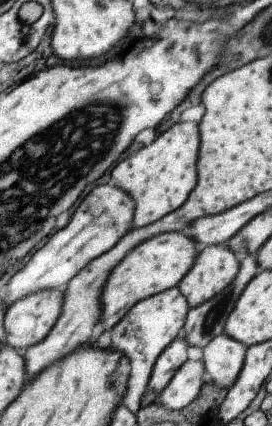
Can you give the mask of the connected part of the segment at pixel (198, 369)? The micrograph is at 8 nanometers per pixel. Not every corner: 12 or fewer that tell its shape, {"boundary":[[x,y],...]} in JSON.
{"boundary":[[186,359],[156,402],[180,410],[206,378],[202,360]]}

